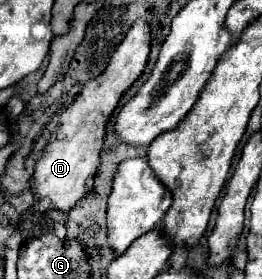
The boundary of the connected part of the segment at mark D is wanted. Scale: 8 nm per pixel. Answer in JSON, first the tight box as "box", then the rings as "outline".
{"box":[30,19,150,213],"outline":[[[146,19],[134,21],[124,41],[116,47],[104,73],[90,79],[78,99],[62,113],[56,135],[48,141],[44,155],[34,165],[34,175],[30,179],[30,191],[34,201],[50,199],[54,207],[62,213],[74,209],[76,201],[86,195],[94,185],[94,173],[100,163],[100,149],[104,141],[104,127],[110,113],[118,105],[122,93],[140,77],[150,55],[150,33]]]}

